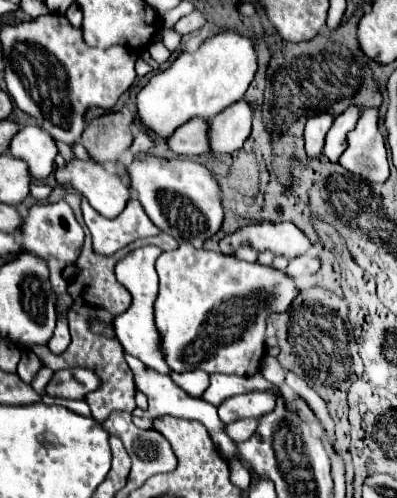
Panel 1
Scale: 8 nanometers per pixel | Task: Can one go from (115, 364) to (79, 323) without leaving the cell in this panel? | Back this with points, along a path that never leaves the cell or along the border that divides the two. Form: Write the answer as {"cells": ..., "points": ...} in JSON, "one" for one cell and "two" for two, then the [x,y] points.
{"cells":"one","points":[[107,345],[92,337]]}

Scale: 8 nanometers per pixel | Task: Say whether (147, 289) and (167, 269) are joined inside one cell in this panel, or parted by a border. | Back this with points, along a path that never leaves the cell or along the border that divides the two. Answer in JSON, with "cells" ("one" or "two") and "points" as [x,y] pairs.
{"cells":"two","points":[[163,252],[156,261],[156,271],[159,275],[159,293],[155,302],[155,322],[160,332],[165,362],[168,362],[170,366]]}

